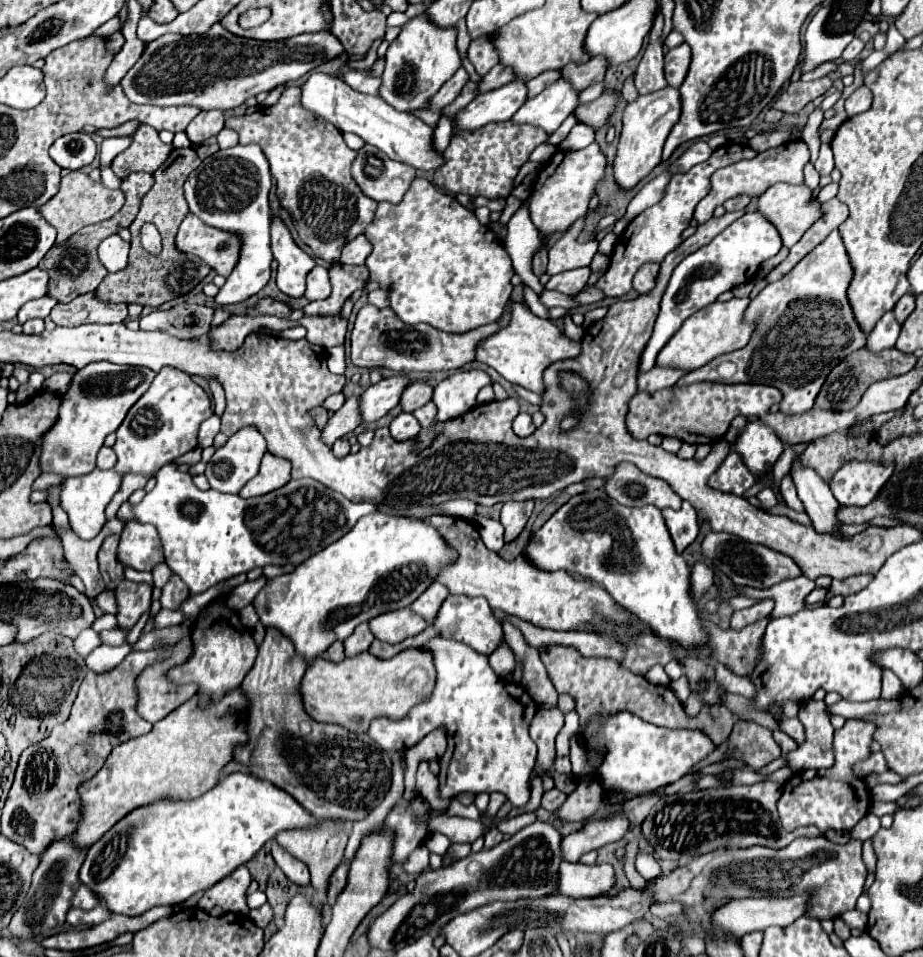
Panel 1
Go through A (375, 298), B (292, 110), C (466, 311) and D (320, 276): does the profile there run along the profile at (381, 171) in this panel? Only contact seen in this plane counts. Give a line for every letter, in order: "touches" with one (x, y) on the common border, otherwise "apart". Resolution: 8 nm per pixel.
A: apart
B: touches (357, 183)
C: touches (401, 199)
D: apart

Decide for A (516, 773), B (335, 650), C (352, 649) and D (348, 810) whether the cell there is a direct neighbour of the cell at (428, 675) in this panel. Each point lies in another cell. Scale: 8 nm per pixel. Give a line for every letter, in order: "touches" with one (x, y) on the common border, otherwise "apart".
A: touches (418, 702)
B: touches (332, 660)
C: touches (356, 654)
D: touches (318, 720)

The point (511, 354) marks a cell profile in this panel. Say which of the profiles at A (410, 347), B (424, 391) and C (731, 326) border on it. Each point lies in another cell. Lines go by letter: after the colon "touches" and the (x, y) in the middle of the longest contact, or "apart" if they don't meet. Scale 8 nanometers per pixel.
A: touches (495, 333)
B: apart
C: apart

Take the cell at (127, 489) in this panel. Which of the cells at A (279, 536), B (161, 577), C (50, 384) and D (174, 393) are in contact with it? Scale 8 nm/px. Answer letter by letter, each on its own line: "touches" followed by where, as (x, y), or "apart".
A: touches (120, 506)
B: apart
C: apart
D: touches (135, 473)

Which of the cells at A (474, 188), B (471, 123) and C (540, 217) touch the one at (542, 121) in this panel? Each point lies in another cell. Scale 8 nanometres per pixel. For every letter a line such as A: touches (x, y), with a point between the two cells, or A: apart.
A: touches (531, 124)
B: touches (518, 108)
C: apart

